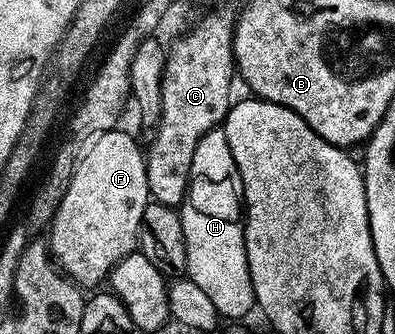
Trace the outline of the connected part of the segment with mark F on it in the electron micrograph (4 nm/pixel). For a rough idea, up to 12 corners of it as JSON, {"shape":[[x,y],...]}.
{"shape":[[103,132],[49,225],[68,280],[104,283],[136,251],[144,149]]}

